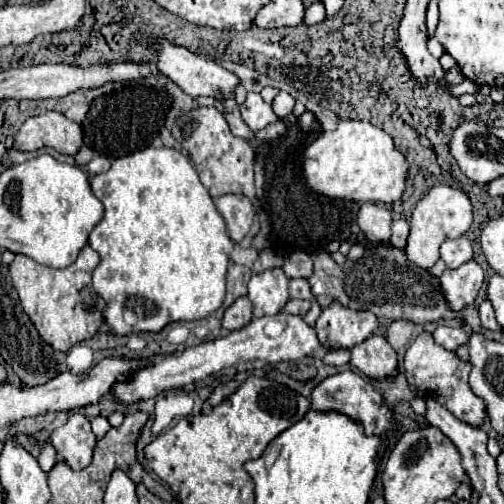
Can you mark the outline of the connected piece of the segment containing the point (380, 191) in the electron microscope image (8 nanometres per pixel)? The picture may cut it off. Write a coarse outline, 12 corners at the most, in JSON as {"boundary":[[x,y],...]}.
{"boundary":[[346,119],[304,151],[332,199],[394,203],[406,157],[380,127]]}

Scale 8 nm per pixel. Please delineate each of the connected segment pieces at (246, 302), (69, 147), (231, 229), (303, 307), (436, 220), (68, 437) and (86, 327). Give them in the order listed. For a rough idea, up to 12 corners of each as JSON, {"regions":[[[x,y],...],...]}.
{"regions":[[[238,297],[222,317],[228,331],[242,329],[252,319],[252,303]],[[58,111],[30,117],[14,149],[76,155],[82,127]],[[228,193],[216,199],[232,241],[240,243],[254,223],[252,201]],[[290,299],[284,307],[286,313],[306,315],[310,301]],[[434,185],[416,205],[408,259],[430,269],[472,225],[470,197]],[[82,413],[54,429],[58,459],[72,469],[92,461],[96,437]],[[98,253],[52,269],[26,255],[12,285],[58,351],[88,341],[106,301],[92,291]]]}

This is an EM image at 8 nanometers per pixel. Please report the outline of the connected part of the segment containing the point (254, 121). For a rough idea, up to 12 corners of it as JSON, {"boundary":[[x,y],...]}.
{"boundary":[[248,93],[240,113],[252,131],[278,121],[272,105]]}

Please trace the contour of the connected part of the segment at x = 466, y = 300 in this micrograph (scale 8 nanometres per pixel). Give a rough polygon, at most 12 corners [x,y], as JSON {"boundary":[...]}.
{"boundary":[[472,259],[446,269],[440,283],[450,309],[474,303],[484,271]]}

